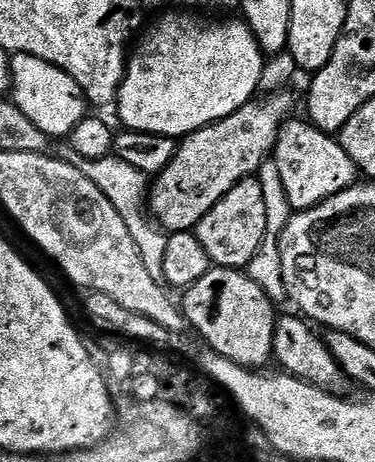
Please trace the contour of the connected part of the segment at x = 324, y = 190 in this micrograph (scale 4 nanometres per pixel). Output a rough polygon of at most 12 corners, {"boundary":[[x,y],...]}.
{"boundary":[[303,118],[274,152],[293,212],[358,182],[339,138]]}

